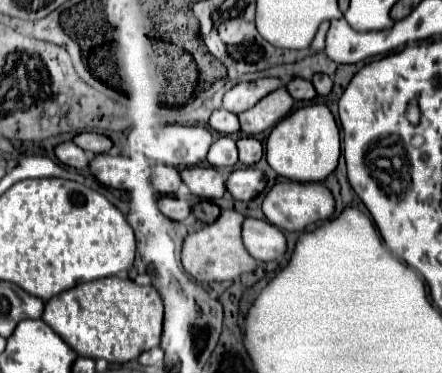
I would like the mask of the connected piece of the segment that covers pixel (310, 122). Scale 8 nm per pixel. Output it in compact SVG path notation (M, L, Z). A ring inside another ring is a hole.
M306 105L278 121L266 139L266 161L282 177L310 183L324 181L340 159L340 133L326 105Z

